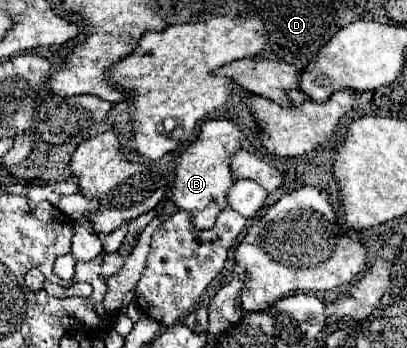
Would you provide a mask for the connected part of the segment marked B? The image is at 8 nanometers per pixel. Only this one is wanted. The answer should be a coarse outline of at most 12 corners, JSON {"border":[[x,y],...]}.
{"border":[[206,121],[178,159],[172,199],[212,229],[236,181],[234,121]]}

